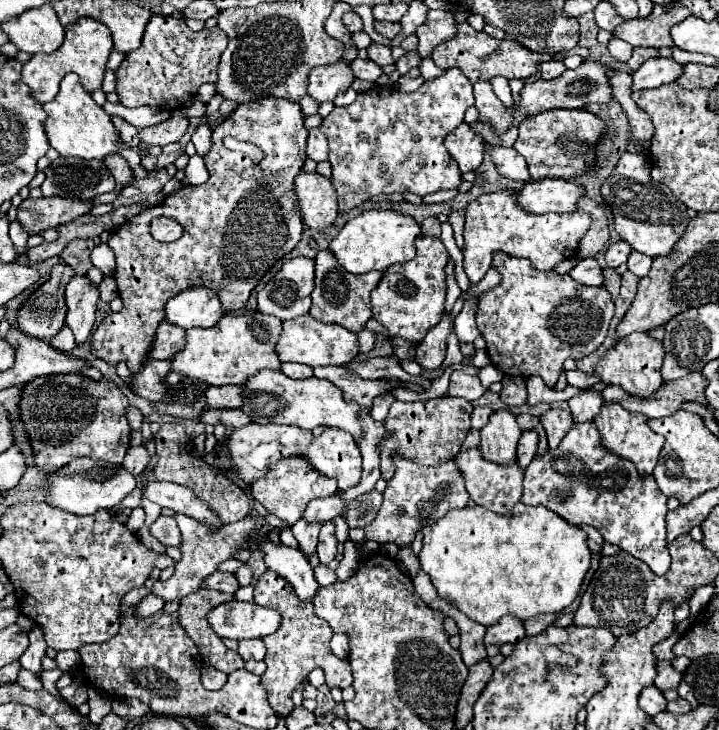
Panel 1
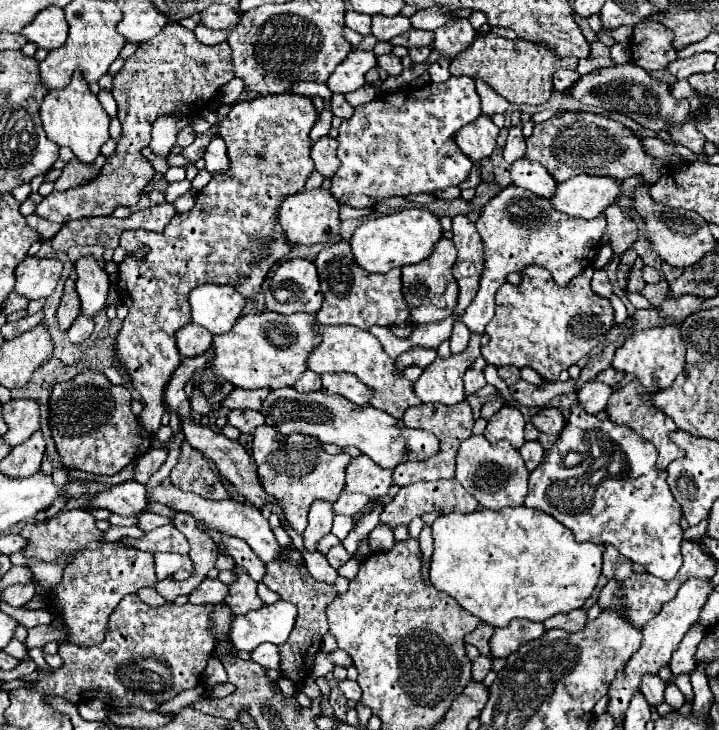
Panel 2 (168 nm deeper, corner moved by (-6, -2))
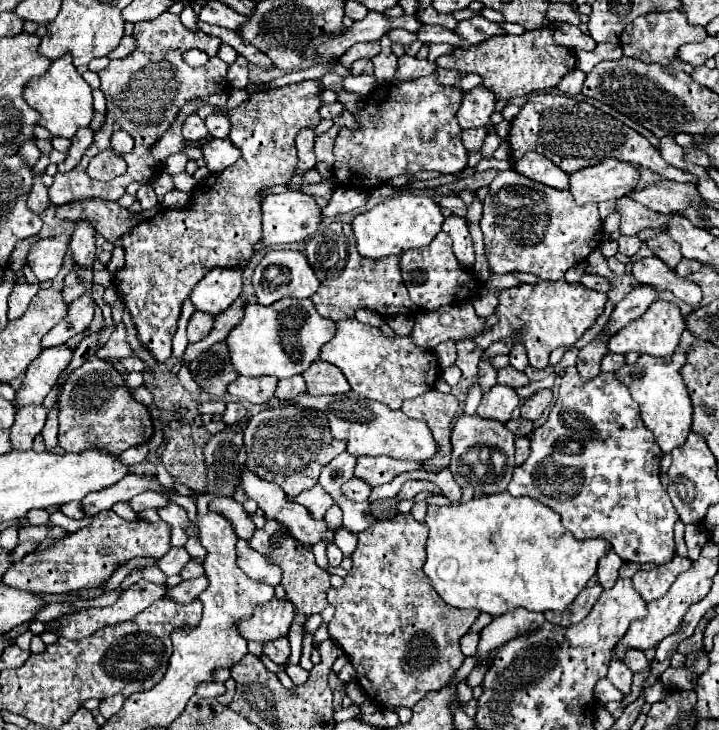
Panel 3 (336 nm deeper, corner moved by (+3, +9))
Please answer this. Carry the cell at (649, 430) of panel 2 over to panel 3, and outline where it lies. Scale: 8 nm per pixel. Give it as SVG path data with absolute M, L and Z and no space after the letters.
M677 350L671 360L663 360L659 356L647 356L641 354L635 364L625 364L621 372L617 372L617 378L625 382L631 390L631 396L635 402L639 402L641 418L645 426L655 434L655 442L663 450L663 454L671 452L673 448L679 448L691 430L691 398L685 388L681 368L685 366L685 352Z

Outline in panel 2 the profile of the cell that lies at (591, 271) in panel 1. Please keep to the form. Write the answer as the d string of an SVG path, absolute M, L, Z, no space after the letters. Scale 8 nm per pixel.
M594 269L594 275L592 275L592 291L600 297L610 297L612 295L612 283L606 275L604 269Z

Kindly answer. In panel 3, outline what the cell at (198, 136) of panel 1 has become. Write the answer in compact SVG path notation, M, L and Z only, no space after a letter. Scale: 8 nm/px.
M229 138L207 142L201 150L203 150L203 158L207 162L207 168L213 174L215 172L223 172L227 166L235 164L241 158L239 148L235 148L235 144L231 144Z

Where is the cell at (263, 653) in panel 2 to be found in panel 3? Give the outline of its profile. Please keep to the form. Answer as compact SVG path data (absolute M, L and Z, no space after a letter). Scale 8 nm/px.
M279 638L273 642L265 642L265 650L263 650L275 664L285 666L289 662L291 656L291 648L289 648L289 640L287 638Z

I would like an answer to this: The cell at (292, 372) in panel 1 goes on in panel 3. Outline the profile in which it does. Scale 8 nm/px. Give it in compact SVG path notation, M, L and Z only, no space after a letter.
M293 376L293 378L287 378L287 380L279 380L277 390L275 390L275 398L281 400L281 402L291 402L293 398L297 398L303 392L305 392L303 376Z

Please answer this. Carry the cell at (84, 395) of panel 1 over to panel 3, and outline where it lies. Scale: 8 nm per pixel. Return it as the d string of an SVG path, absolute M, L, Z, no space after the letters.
M91 356L81 368L73 370L59 392L59 446L65 452L83 452L91 446L105 448L119 456L131 446L149 442L154 432L148 408L139 404L125 386L123 376L111 362Z

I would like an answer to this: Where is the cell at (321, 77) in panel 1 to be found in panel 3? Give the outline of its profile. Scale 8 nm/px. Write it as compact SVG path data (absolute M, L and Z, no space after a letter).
M361 42L361 44L355 44L355 46L351 46L343 56L341 56L341 64L345 66L345 68L349 68L355 60L359 60L359 58L373 58L373 56L377 56L381 52L381 44L379 42Z

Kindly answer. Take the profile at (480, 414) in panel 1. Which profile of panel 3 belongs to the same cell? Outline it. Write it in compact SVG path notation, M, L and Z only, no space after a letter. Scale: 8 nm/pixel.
M483 356L481 362L479 362L477 382L481 384L481 390L483 390L483 392L487 392L487 388L493 388L493 386L497 384L497 370L493 368L493 364L489 362L487 356Z

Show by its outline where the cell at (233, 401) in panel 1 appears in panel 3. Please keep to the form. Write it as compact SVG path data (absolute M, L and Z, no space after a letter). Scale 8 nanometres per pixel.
M239 376L233 384L229 384L227 392L251 404L267 404L267 400L273 396L277 388L277 382L279 380L275 376L263 376L263 378Z

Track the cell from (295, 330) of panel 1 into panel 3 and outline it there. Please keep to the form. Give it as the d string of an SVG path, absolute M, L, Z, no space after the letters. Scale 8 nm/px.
M355 318L337 322L337 334L323 346L321 358L345 372L351 390L391 408L401 408L403 400L417 398L433 390L441 376L441 366L433 350L415 346L409 336L387 338L379 328L361 324Z

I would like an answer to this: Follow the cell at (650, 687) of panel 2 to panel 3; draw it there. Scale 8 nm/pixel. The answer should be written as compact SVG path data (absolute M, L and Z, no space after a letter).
M627 648L625 656L623 656L623 662L627 664L629 670L633 672L639 672L639 670L645 670L649 666L649 660L645 658L643 652L639 652L637 648Z

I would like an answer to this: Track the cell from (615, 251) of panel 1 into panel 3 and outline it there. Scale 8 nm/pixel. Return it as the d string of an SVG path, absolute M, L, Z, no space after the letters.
M621 236L617 242L619 242L619 252L625 256L635 256L643 244L639 236Z

